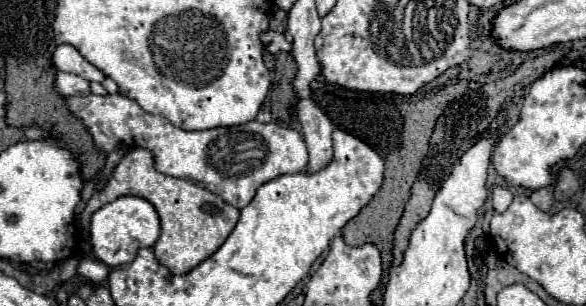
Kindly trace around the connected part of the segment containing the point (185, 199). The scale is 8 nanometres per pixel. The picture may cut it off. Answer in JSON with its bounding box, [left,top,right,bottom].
[76,148,240,274]

